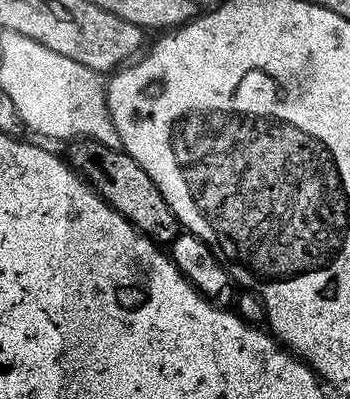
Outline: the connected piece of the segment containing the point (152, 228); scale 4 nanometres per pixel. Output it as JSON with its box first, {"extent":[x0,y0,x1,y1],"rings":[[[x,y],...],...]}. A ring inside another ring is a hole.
{"extent":[66,139,181,243],"rings":[[[75,139],[66,146],[66,160],[72,169],[90,185],[92,191],[113,211],[117,211],[137,231],[144,233],[150,241],[169,243],[181,231],[177,215],[165,203],[157,183],[145,175],[145,171],[122,148],[110,149],[90,139]],[[68,148],[68,149],[67,149]]]}

